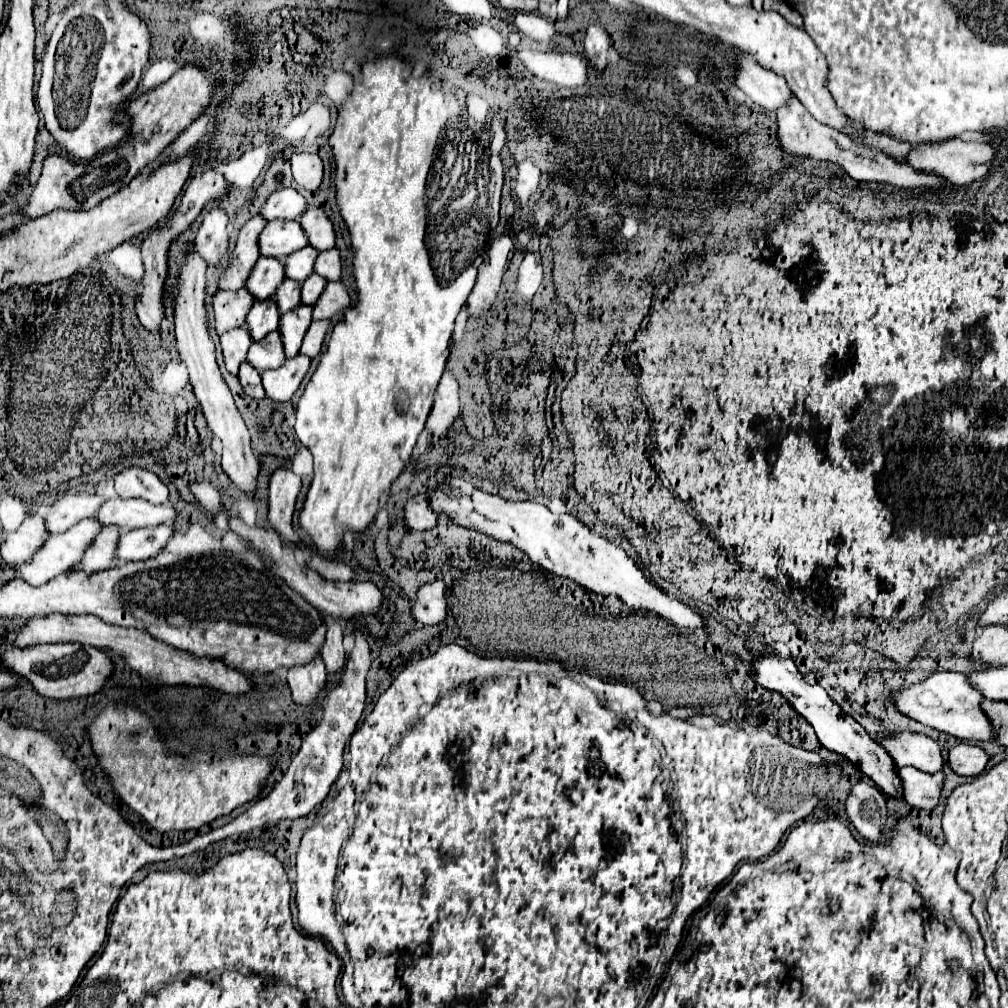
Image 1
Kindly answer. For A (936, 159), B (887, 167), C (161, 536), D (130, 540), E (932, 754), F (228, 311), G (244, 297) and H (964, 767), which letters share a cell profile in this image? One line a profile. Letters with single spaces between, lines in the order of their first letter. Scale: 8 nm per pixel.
A
B
C D
E
F G
H

